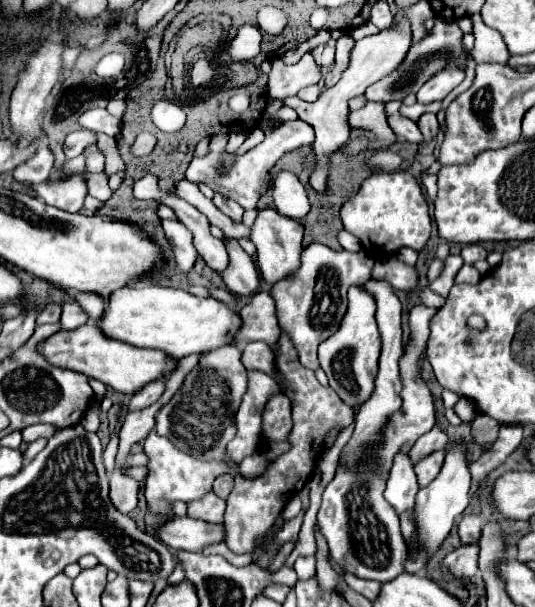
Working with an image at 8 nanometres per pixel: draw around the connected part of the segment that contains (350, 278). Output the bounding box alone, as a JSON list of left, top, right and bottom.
[270,243,374,369]

